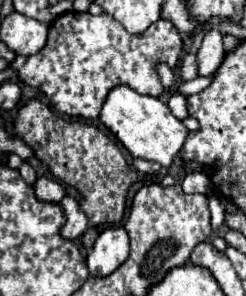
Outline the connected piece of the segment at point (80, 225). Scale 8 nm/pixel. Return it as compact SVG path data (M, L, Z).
M66 196L60 204L66 212L66 224L62 228L62 236L68 240L76 240L88 228L88 218L80 210L80 204L74 196Z

